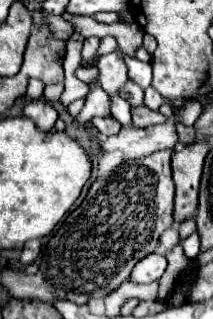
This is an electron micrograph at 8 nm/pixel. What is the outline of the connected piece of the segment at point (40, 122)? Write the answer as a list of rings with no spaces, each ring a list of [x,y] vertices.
[[[32,99],[24,105],[24,115],[30,117],[42,131],[50,131],[58,119],[56,109],[46,99]]]

